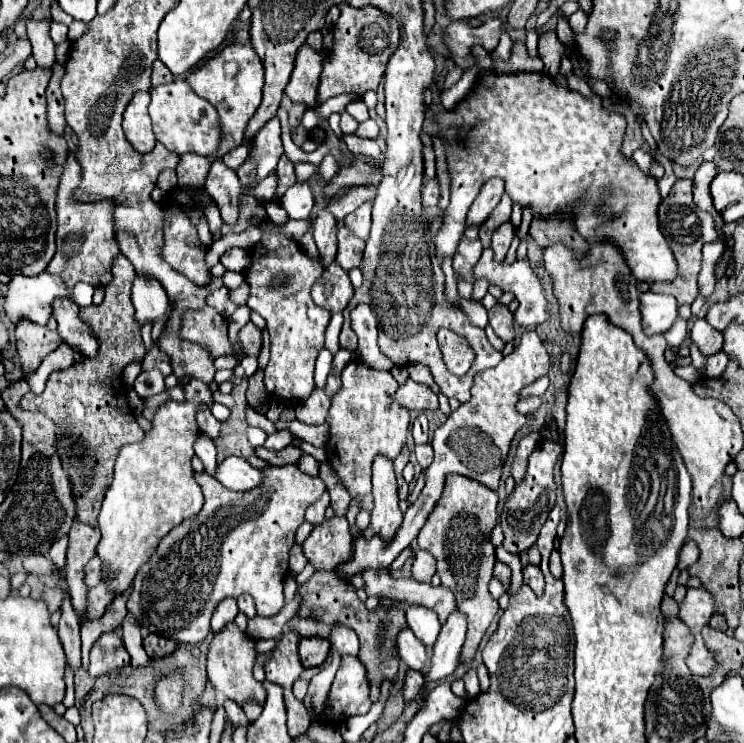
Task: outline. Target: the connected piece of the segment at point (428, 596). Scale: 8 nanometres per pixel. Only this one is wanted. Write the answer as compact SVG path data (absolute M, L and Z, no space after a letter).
M387 569L365 571L365 591L369 597L383 597L395 605L421 605L437 613L441 625L449 617L449 611L455 609L455 595L445 587L431 587L429 583L419 583L415 579L393 579Z

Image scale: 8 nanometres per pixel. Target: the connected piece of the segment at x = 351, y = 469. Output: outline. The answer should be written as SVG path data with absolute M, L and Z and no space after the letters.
M353 359L341 373L343 387L333 397L331 409L327 413L329 441L327 441L327 461L331 463L341 485L348 490L352 499L360 500L361 509L373 509L372 464L377 455L395 459L407 439L409 431L409 411L401 407L393 395L397 391L397 381L389 371L377 371L367 367L361 359Z

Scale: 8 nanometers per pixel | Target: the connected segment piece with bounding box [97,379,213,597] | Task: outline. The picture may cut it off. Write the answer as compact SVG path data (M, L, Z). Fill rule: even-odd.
M191 379L185 387L185 403L167 401L151 421L151 431L143 441L125 445L115 463L115 475L101 513L97 517L101 541L97 557L107 569L103 581L117 597L131 585L139 567L153 555L159 539L177 527L183 519L197 515L203 507L203 493L193 479L191 457L195 455L193 443L201 433L195 423L195 411L201 403L211 405L211 391L199 379Z

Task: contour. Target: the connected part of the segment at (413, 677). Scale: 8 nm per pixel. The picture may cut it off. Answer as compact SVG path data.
M409 669L409 671L405 673L405 685L403 685L405 701L411 701L411 699L417 695L417 691L421 689L421 685L423 685L423 675L421 675L419 671Z

